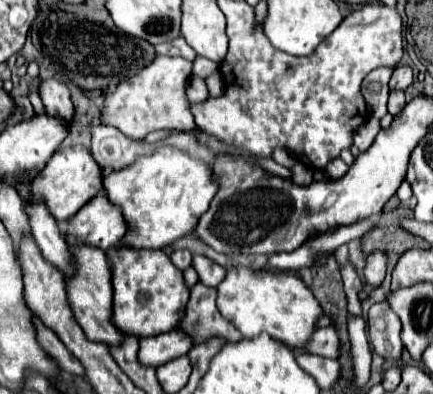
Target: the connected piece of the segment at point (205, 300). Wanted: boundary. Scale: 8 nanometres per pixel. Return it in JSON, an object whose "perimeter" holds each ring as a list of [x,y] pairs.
{"perimeter":[[[195,284],[191,288],[191,300],[179,328],[185,330],[195,344],[211,336],[221,336],[229,342],[239,340],[239,330],[235,330],[217,308],[217,288],[209,288],[205,284]]]}

